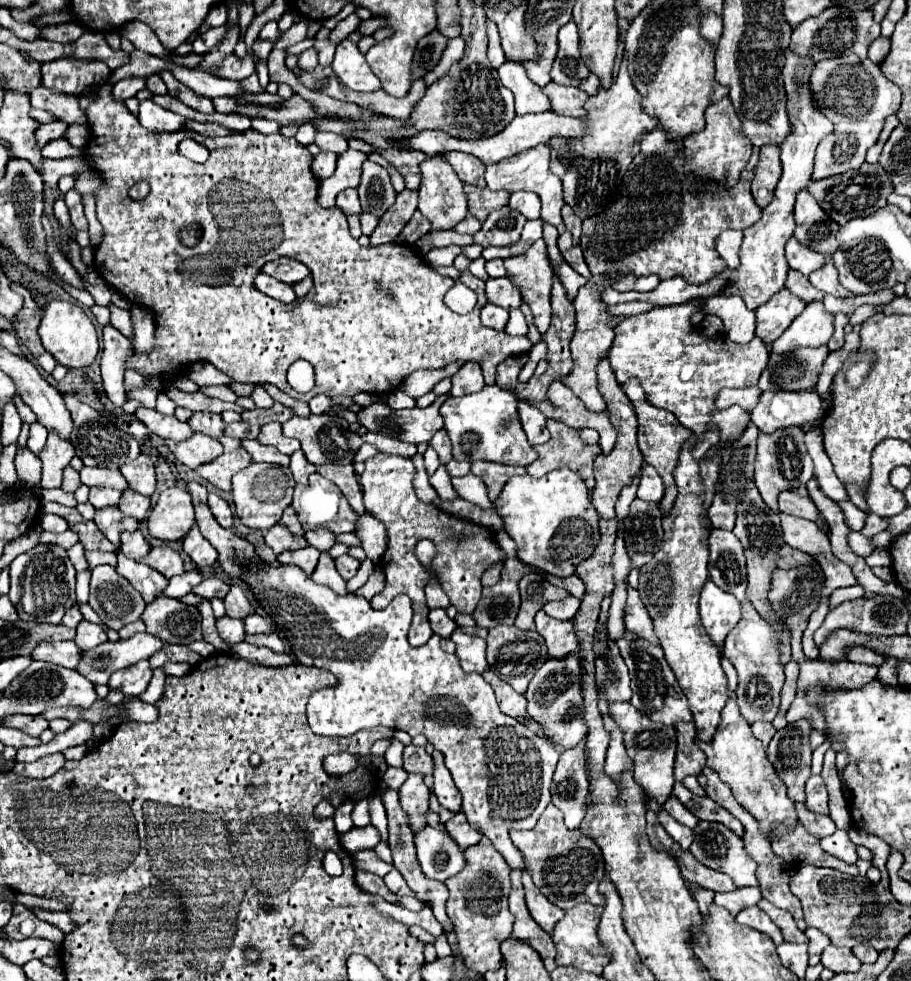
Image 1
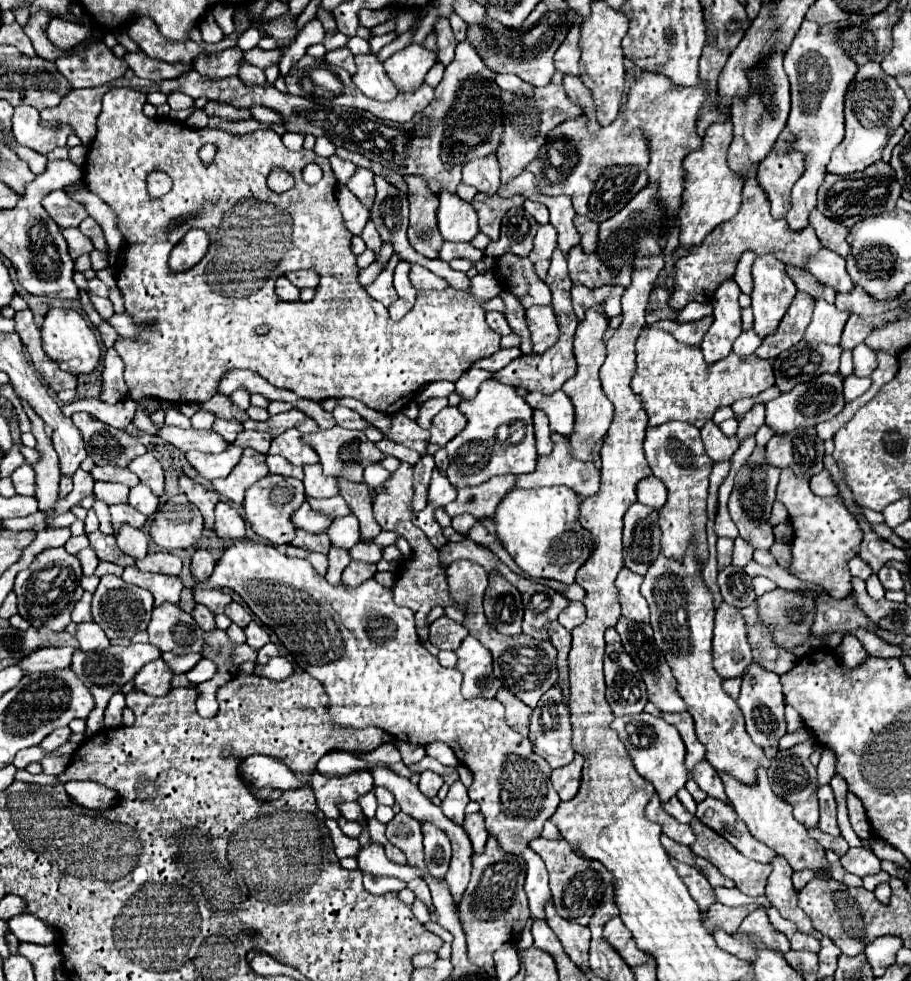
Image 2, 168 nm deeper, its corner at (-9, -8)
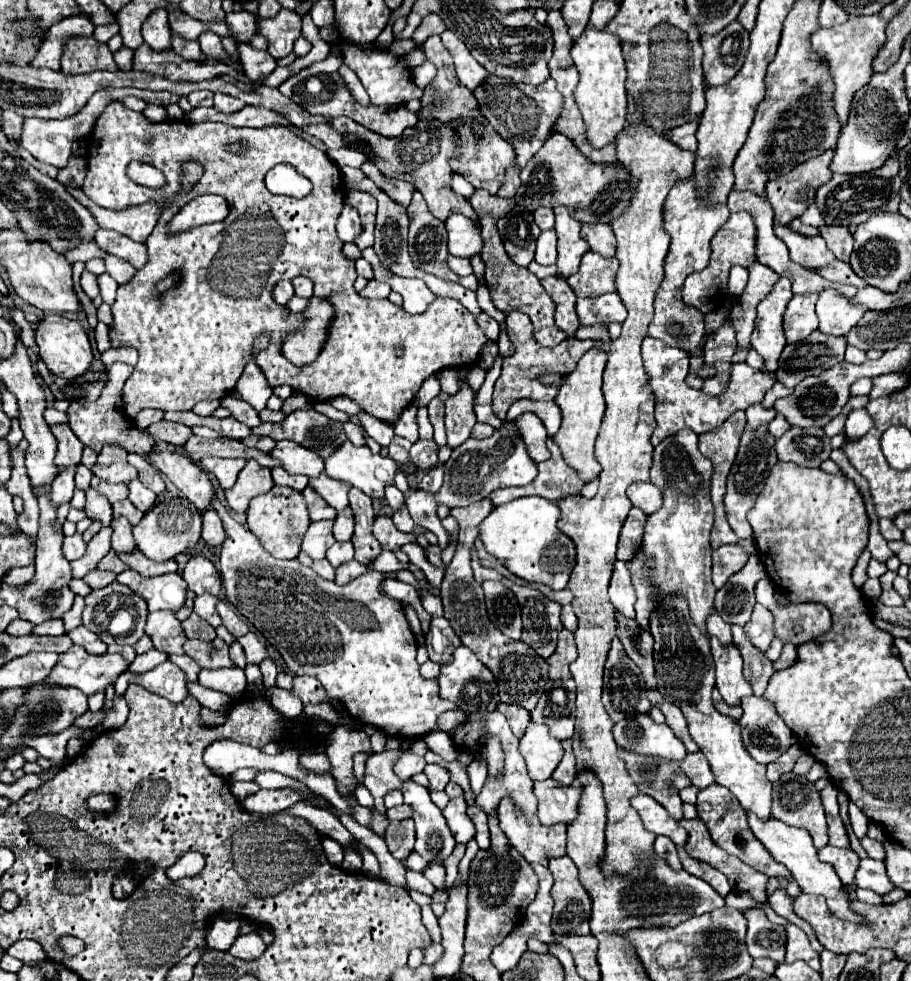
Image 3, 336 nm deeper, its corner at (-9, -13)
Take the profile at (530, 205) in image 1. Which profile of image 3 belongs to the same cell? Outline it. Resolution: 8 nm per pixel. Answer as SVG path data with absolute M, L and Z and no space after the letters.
M541 207L541 209L537 209L537 211L533 213L533 217L535 217L535 223L539 225L541 231L553 229L553 223L555 223L555 219L553 219L553 209Z

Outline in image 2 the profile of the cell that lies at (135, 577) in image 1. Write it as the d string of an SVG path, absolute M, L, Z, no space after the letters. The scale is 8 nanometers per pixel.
M135 566L125 568L123 576L125 582L141 586L145 590L149 590L155 598L155 606L161 606L163 602L171 602L177 604L179 602L179 594L183 590L183 584L179 580L179 576L167 576L167 574L149 574L149 572L141 572Z

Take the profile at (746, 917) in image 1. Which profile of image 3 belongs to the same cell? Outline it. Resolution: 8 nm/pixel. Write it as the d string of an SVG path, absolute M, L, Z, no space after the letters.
M747 909L747 951L751 957L769 957L777 963L785 961L785 929L773 925L761 909Z

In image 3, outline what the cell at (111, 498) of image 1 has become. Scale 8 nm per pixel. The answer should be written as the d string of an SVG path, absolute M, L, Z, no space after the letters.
M97 477L91 479L91 487L93 487L97 493L105 495L111 503L115 503L115 501L123 501L123 499L127 497L127 493L129 493L125 483L107 483L107 481L97 479Z

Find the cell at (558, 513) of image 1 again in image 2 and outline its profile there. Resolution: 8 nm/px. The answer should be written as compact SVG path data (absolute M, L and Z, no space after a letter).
M567 486L533 490L513 488L501 500L493 516L497 538L527 576L551 578L563 584L575 582L575 572L585 564L589 552L593 552L591 534L577 522L579 502L581 498Z

